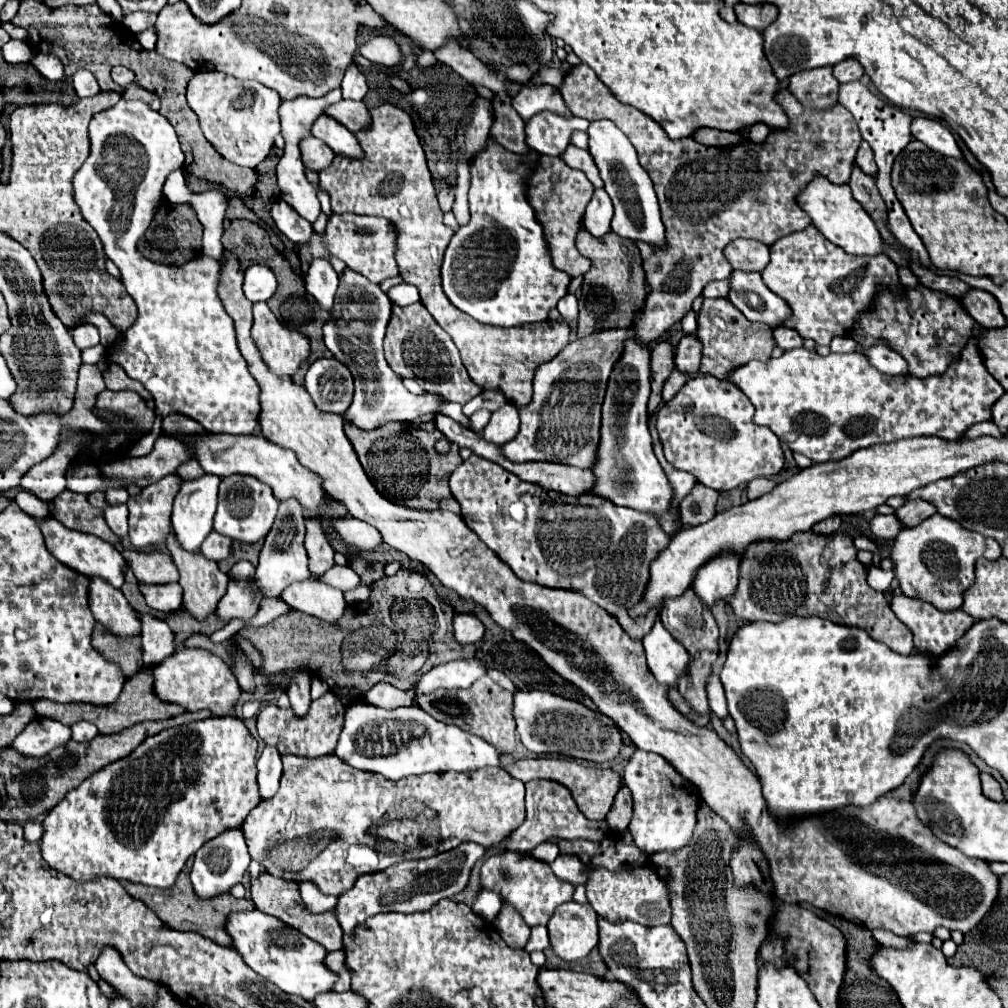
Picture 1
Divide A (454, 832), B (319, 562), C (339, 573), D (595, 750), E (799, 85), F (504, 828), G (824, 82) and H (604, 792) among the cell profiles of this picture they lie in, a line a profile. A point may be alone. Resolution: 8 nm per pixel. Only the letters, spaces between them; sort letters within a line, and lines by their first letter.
A F
B
C
D
E G
H

